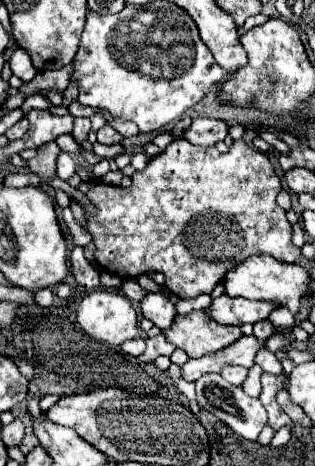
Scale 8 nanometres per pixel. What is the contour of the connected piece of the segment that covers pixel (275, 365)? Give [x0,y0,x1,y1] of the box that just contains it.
[255,351,283,375]

